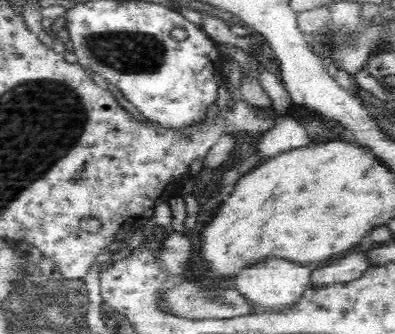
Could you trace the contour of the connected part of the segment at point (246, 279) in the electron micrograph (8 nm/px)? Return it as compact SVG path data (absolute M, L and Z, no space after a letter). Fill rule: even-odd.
M267 255L257 260L246 262L233 276L235 286L248 297L248 300L260 304L260 310L286 306L299 300L311 279L313 268L285 257Z

